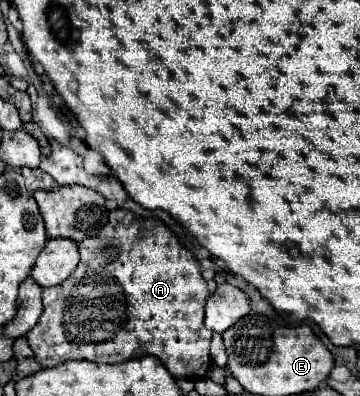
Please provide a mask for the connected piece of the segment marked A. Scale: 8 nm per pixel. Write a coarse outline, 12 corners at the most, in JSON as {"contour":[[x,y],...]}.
{"contour":[[110,213],[44,289],[36,361],[212,367],[196,257]]}

